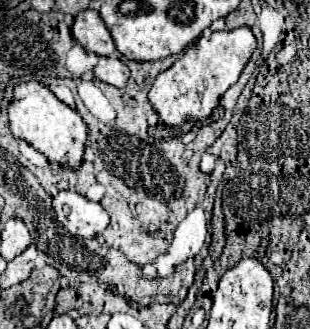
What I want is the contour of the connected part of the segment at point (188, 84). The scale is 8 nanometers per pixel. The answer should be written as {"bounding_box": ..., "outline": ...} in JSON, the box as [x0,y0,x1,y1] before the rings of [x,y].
{"bounding_box":[148,26,256,126],"outline":[[[248,26],[204,32],[168,70],[160,72],[148,92],[152,108],[166,126],[182,126],[188,120],[206,120],[218,106],[220,96],[238,82],[242,68],[256,50],[256,38]]]}

